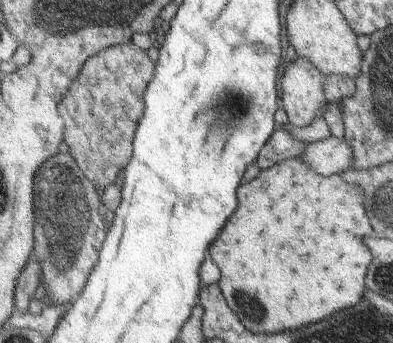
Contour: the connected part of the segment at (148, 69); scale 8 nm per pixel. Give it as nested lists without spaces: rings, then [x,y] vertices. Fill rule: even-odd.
[[[137,44],[109,47],[91,58],[59,104],[65,120],[65,142],[83,175],[100,190],[115,184],[127,168],[139,120],[145,116],[147,86],[155,78],[155,62]]]

